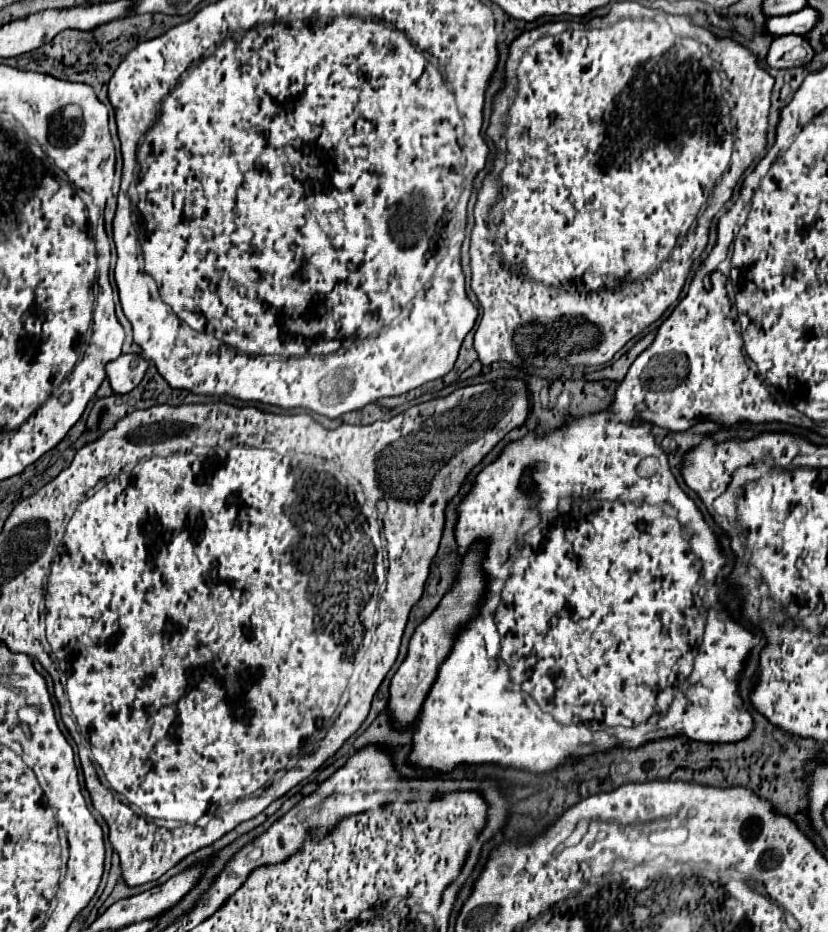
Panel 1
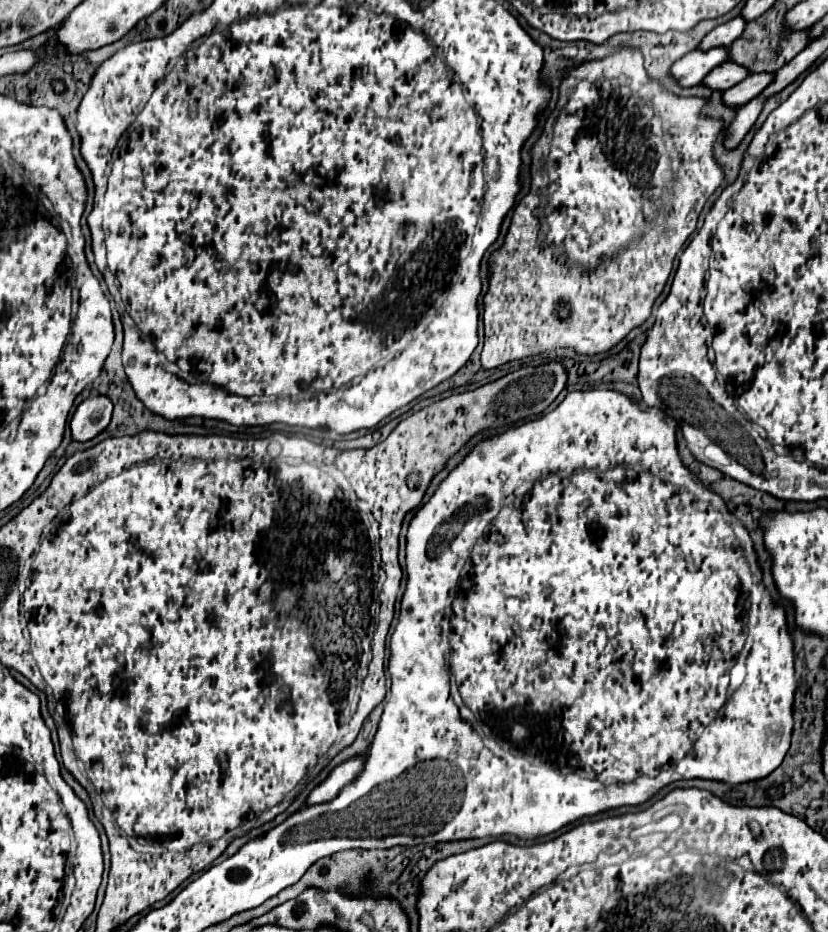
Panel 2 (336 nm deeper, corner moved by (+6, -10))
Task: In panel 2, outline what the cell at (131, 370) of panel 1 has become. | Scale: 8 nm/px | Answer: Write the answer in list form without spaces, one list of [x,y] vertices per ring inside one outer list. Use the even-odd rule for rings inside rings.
[[[91,395],[89,399],[85,399],[73,419],[71,419],[71,437],[73,441],[91,441],[93,437],[97,437],[103,429],[107,429],[109,421],[111,421],[111,411],[113,405],[109,401],[109,397],[103,395]]]

